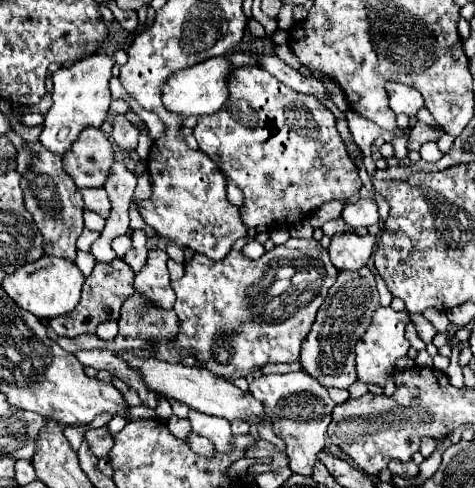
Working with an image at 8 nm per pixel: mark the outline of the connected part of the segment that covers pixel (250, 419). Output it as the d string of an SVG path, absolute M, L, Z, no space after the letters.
M122 355L122 359L126 359L130 363L130 367L138 369L144 375L144 381L148 383L148 387L152 387L152 391L160 391L160 395L164 395L168 399L180 401L180 403L188 405L190 409L202 411L206 415L228 419L230 423L240 419L252 427L274 429L272 419L264 411L264 405L260 401L256 401L250 391L248 393L240 391L232 381L216 377L212 371L208 371L204 367L184 367L180 363L166 363L166 361L156 361L156 359L146 361L146 359L138 359L132 355Z

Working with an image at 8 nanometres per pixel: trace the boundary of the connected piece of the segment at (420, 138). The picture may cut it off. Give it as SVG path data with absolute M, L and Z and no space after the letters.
M416 121L416 123L412 125L412 131L410 131L408 149L416 149L416 151L418 151L422 143L426 143L426 141L438 141L442 135L444 135L442 127L430 127L430 125L426 125L426 123Z

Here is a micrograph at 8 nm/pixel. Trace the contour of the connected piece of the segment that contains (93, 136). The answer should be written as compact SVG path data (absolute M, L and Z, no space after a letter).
M86 127L72 145L72 151L62 157L62 167L80 189L102 187L108 179L112 161L114 149L104 131Z

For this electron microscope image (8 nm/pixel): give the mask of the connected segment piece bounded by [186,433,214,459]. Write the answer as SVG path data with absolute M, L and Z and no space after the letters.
M190 433L190 439L188 439L186 443L190 445L190 449L192 449L194 453L198 453L198 455L202 455L202 457L214 459L214 447L212 447L212 443L208 443L208 439Z

